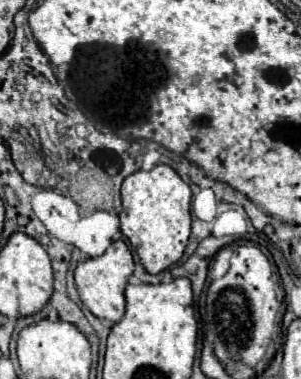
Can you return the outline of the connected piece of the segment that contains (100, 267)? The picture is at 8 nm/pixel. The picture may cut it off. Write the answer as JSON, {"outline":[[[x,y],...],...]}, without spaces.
{"outline":[[[115,240],[107,252],[99,258],[87,258],[75,268],[75,284],[79,290],[81,302],[101,320],[119,322],[125,314],[125,286],[133,274],[135,262],[129,246],[123,240]]]}

